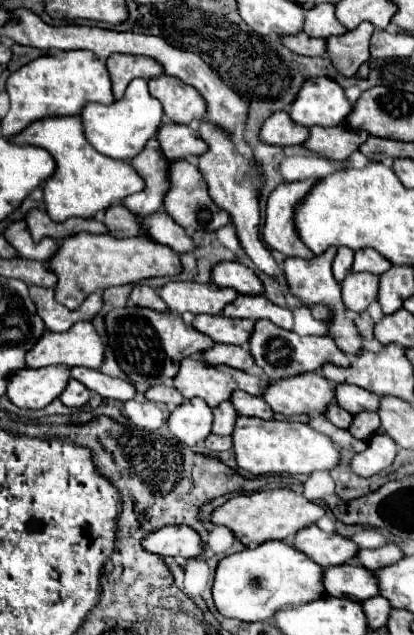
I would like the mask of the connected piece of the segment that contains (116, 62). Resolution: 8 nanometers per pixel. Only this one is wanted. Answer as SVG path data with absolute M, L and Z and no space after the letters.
M113 54L113 58L107 60L107 70L113 82L113 96L119 100L127 88L127 84L133 78L151 80L161 76L165 70L159 62L153 62L153 58L137 58L129 54Z

